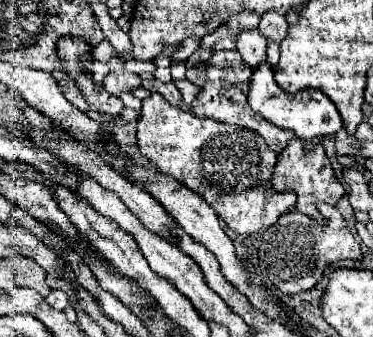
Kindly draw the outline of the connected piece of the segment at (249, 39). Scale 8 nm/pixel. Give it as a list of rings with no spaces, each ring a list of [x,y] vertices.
[[[251,29],[251,31],[241,31],[237,35],[237,49],[241,57],[255,69],[261,61],[267,59],[265,49],[267,49],[267,39],[261,35],[261,31]]]

